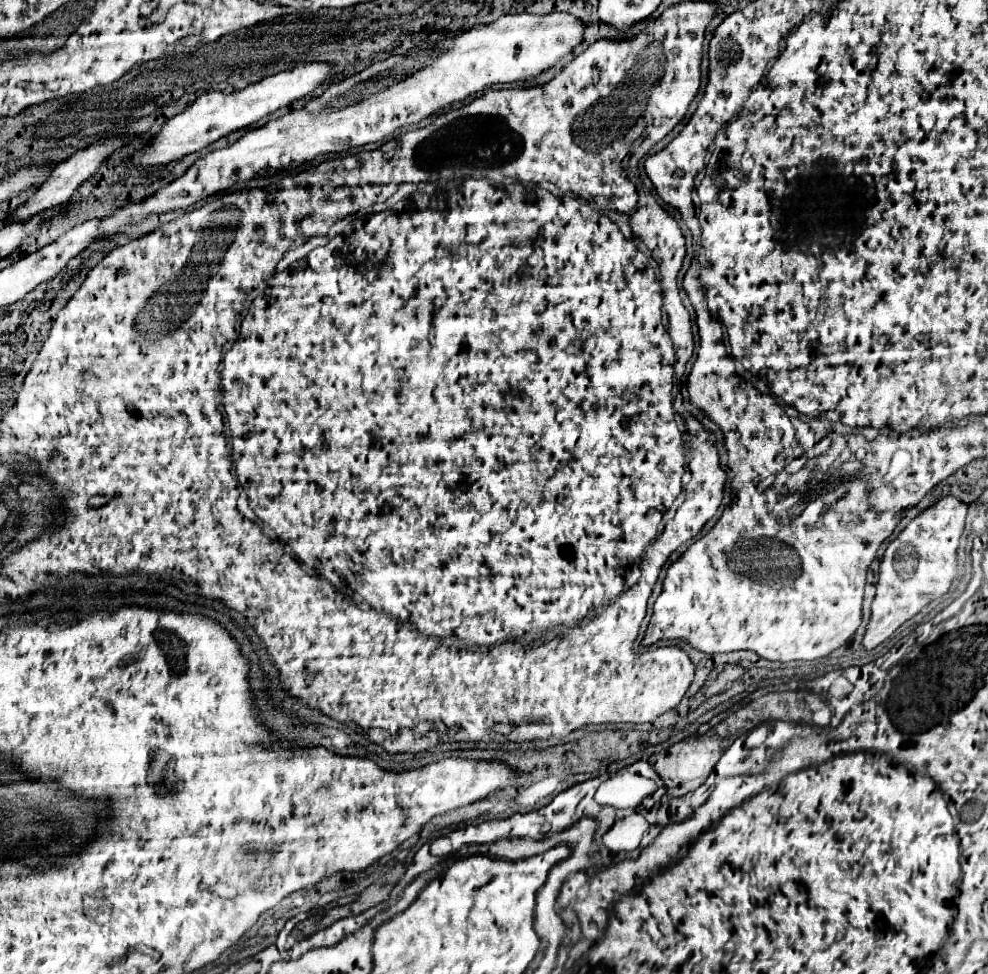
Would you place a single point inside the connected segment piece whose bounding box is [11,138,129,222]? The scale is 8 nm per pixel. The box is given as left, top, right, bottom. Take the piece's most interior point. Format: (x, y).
(69, 175)

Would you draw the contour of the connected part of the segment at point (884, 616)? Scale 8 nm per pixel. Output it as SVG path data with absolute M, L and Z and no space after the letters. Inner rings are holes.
M945 496L939 502L931 504L927 510L923 510L917 518L913 518L907 528L893 542L889 542L885 550L885 560L881 562L871 620L861 640L861 646L865 650L877 648L901 624L911 620L923 606L947 594L957 574L957 546L963 534L965 516L967 504L963 504L955 496Z

